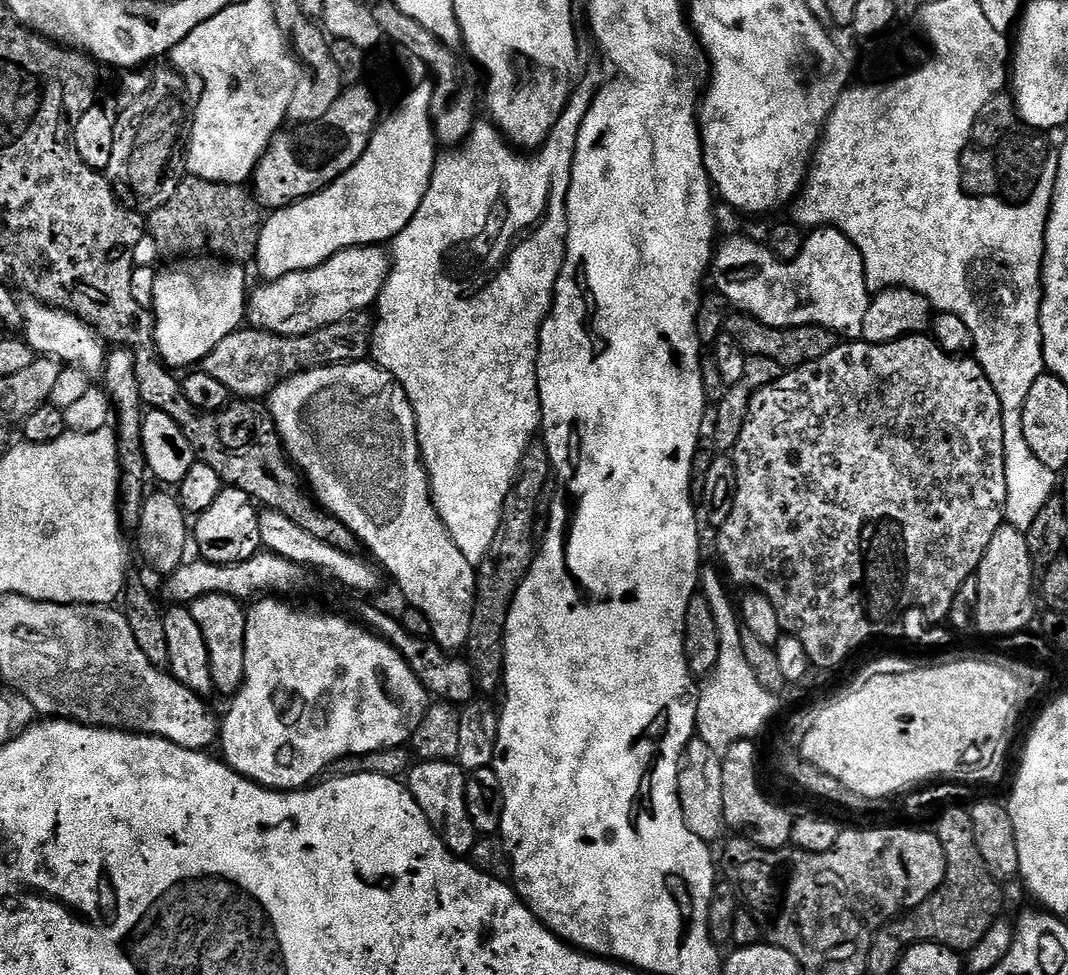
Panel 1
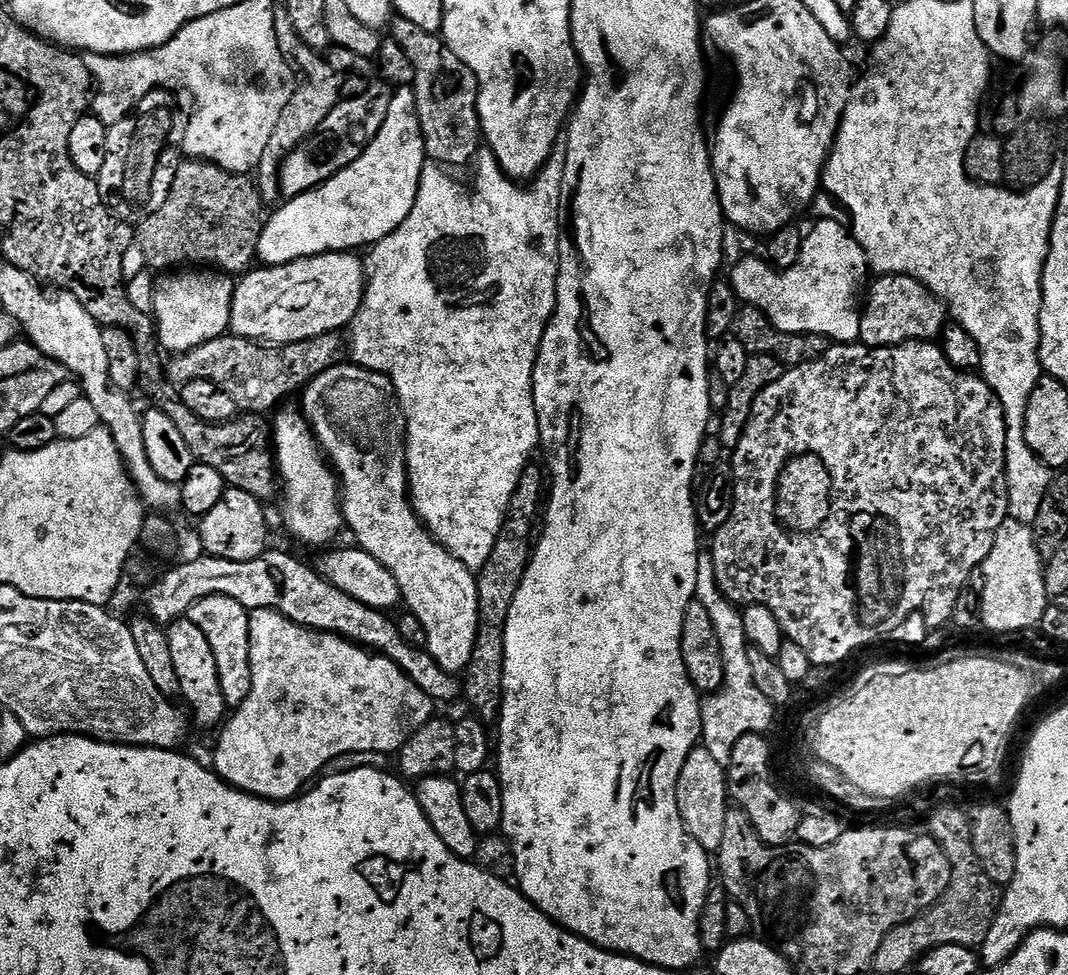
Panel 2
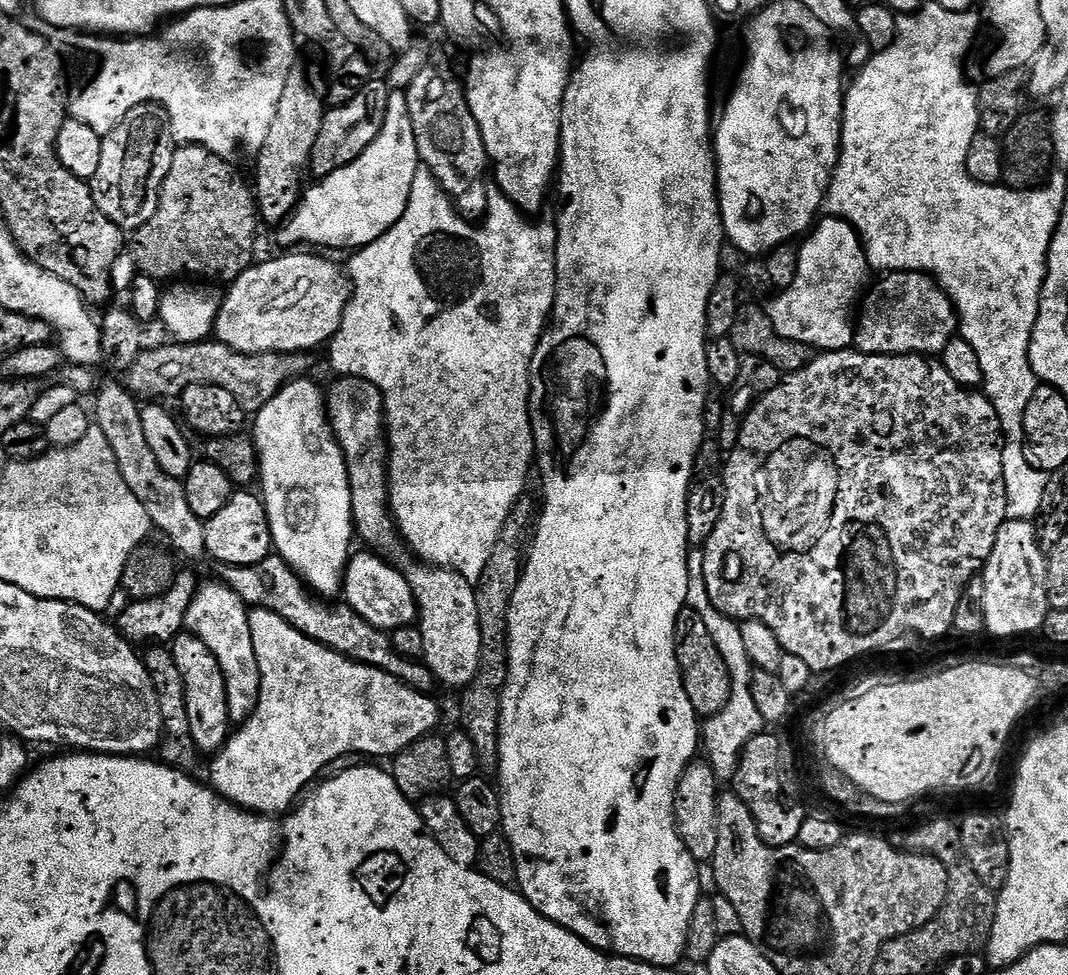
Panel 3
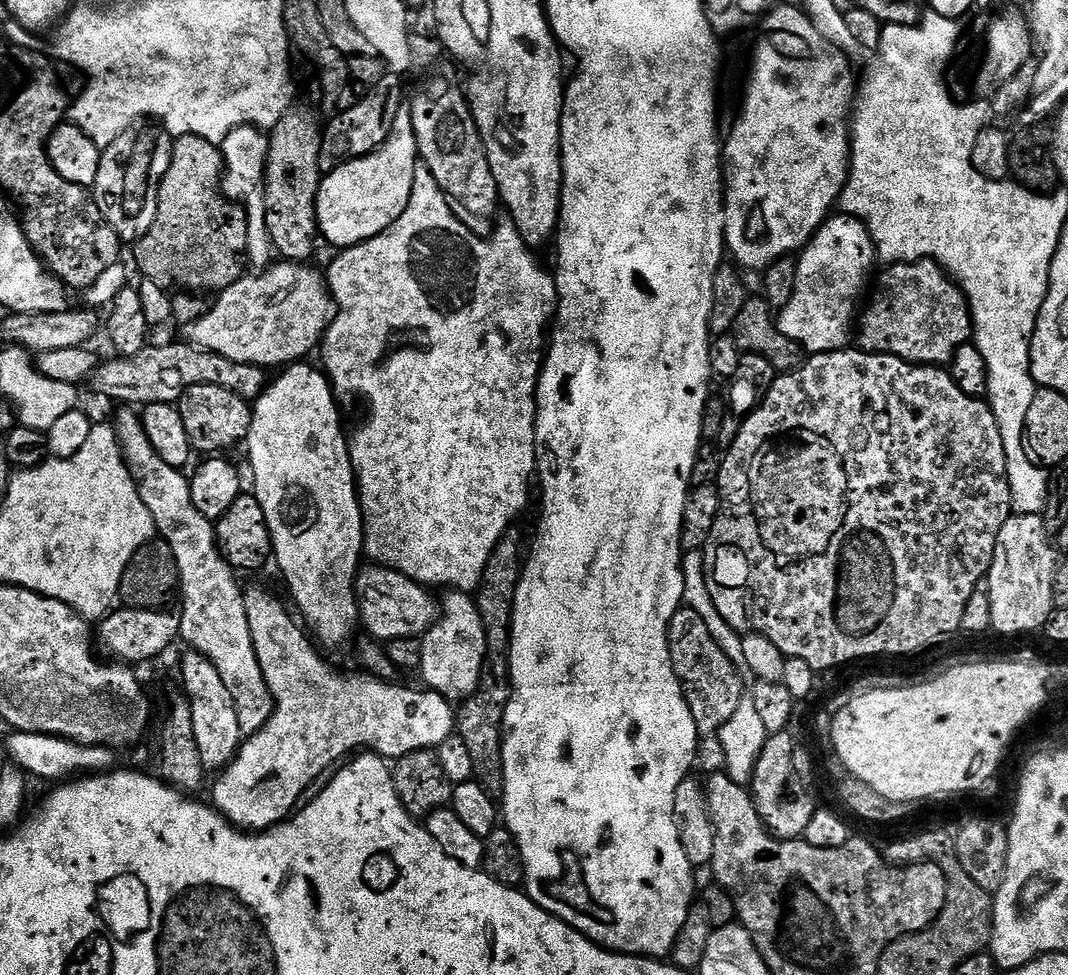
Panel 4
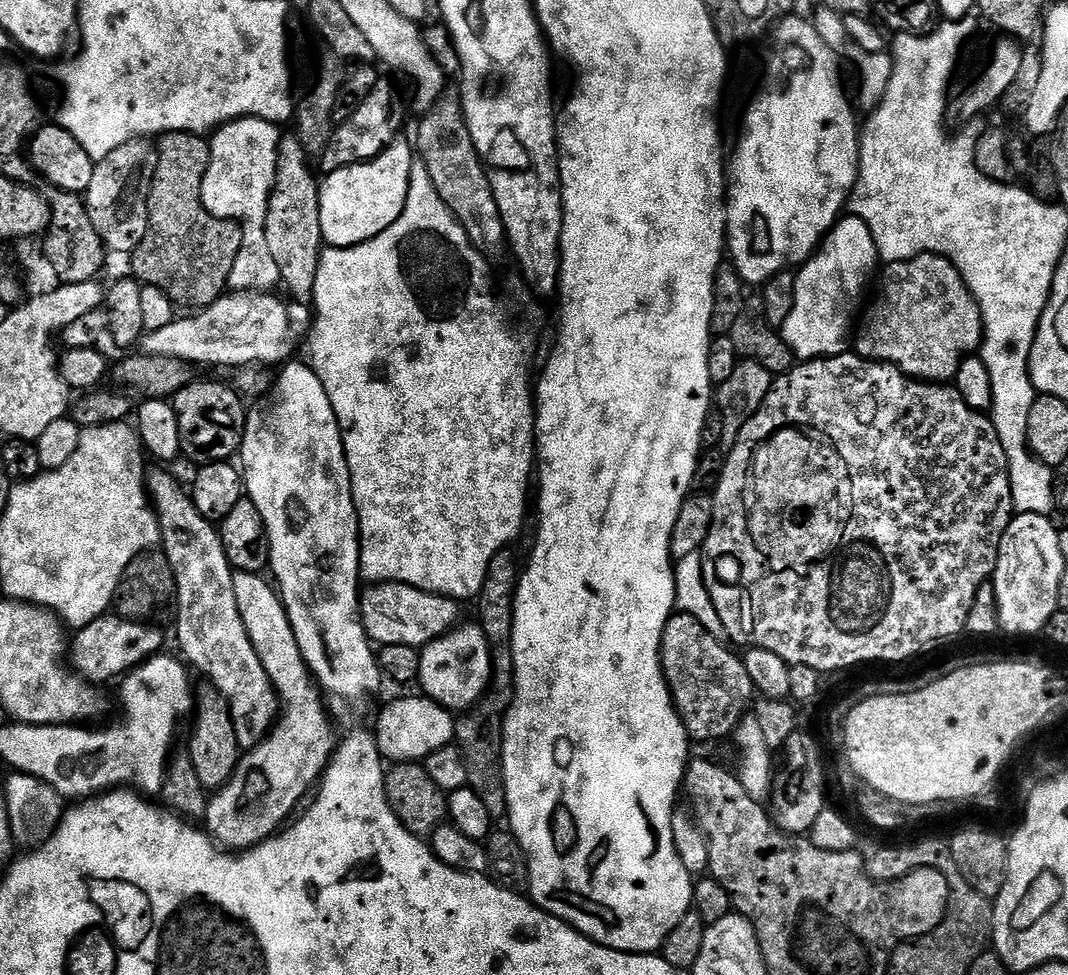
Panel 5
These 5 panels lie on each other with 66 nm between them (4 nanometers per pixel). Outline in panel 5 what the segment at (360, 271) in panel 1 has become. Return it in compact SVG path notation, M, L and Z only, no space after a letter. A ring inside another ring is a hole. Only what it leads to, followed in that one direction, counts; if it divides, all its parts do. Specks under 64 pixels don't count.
M229 291L209 308L181 315L172 320L170 326L162 326L162 330L145 332L142 337L143 355L185 360L191 366L217 364L220 368L231 370L287 361L287 356L296 348L296 339L305 335L310 312L304 306L296 306L300 308L291 312L278 297L272 295L276 294L271 291Z

